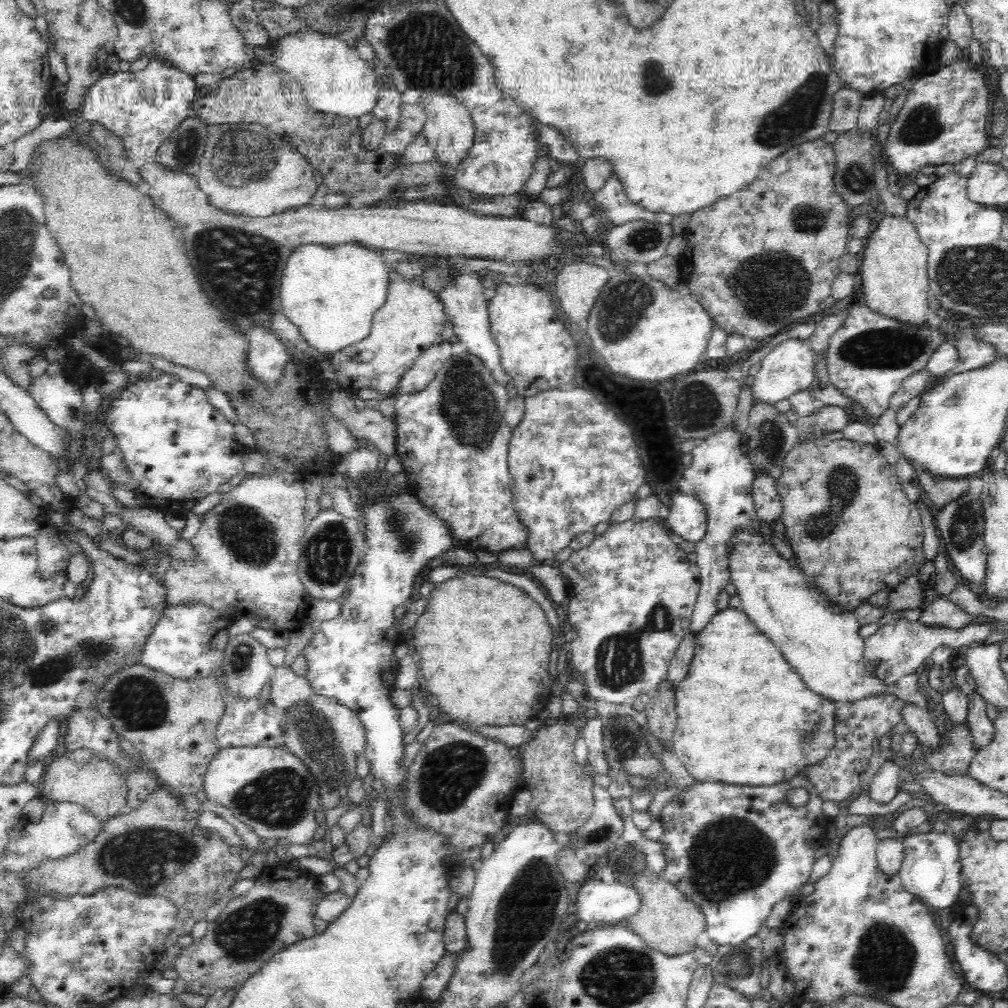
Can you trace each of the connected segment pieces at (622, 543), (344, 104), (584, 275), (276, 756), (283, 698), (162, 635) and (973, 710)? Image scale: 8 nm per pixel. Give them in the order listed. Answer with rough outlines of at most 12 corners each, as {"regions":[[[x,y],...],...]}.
{"regions":[[[662,518],[560,562],[586,696],[651,695],[700,570]],[[288,34],[266,46],[310,108],[358,119],[379,78],[343,39]],[[572,260],[555,293],[571,322],[586,321],[608,268]],[[284,746],[224,747],[207,800],[265,840],[310,844],[316,775]],[[285,664],[269,678],[270,702],[279,710],[314,693],[307,677]],[[167,606],[134,664],[176,678],[216,673],[232,620]],[[967,696],[974,750],[994,743],[995,729],[986,715],[987,702]]]}

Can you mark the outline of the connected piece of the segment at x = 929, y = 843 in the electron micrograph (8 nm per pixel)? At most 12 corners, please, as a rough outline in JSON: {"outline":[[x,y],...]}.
{"outline":[[955,837],[903,839],[899,878],[929,908],[950,908],[962,890]]}

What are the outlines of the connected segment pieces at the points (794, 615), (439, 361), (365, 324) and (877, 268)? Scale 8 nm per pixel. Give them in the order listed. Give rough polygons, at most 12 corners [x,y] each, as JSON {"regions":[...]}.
{"regions":[[[752,525],[726,554],[739,608],[810,690],[928,710],[874,682],[858,617]],[[449,342],[420,354],[400,380],[396,394],[425,390],[452,356]],[[357,243],[296,248],[285,315],[330,356],[369,335],[392,272]],[[884,214],[862,258],[872,311],[926,323],[928,248]]]}

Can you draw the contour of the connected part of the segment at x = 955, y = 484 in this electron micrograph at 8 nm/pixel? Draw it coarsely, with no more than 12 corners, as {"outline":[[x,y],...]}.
{"outline":[[916,473],[934,512],[970,492],[968,479]]}

